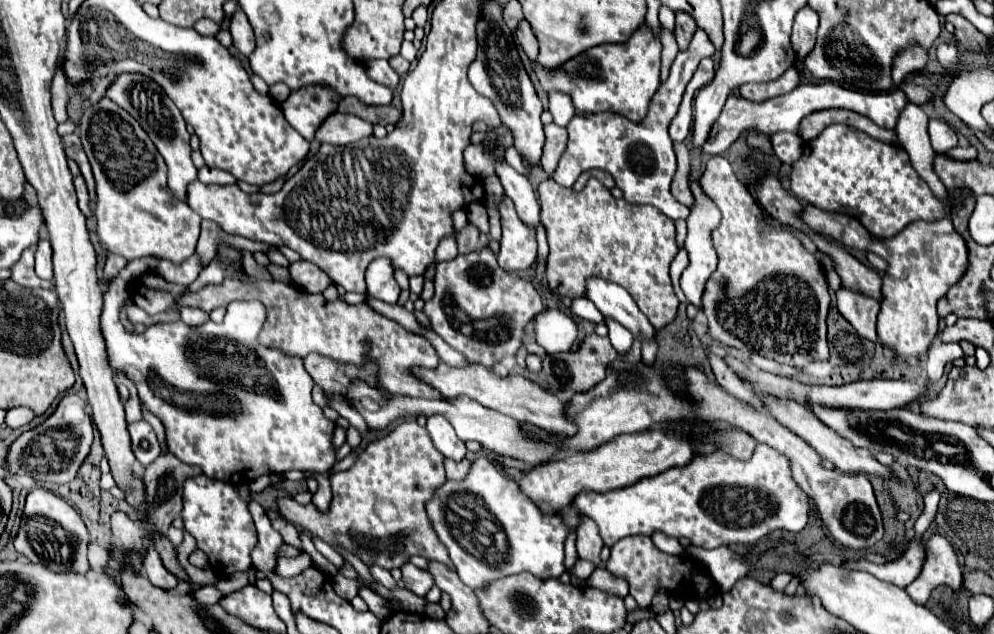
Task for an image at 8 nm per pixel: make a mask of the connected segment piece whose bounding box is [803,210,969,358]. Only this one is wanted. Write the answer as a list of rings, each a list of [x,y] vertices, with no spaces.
[[[805,210],[803,220],[811,224],[815,232],[843,242],[847,248],[867,250],[887,260],[887,272],[881,288],[881,312],[877,318],[879,340],[891,346],[899,358],[919,358],[921,352],[927,352],[939,324],[935,306],[943,294],[963,278],[969,264],[969,248],[963,236],[953,228],[951,218],[945,216],[933,224],[913,222],[893,238],[873,238],[857,220],[843,214]]]

